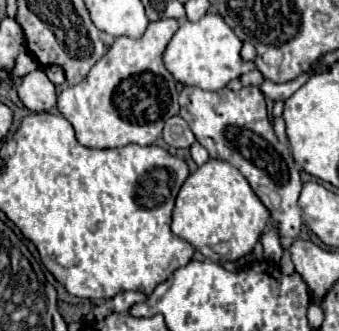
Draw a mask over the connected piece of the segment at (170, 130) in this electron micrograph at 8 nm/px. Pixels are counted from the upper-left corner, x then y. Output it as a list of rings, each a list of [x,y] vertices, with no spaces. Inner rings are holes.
[[[172,116],[164,122],[162,138],[174,148],[190,148],[192,142],[196,140],[192,130],[188,128],[188,124],[180,116]]]

